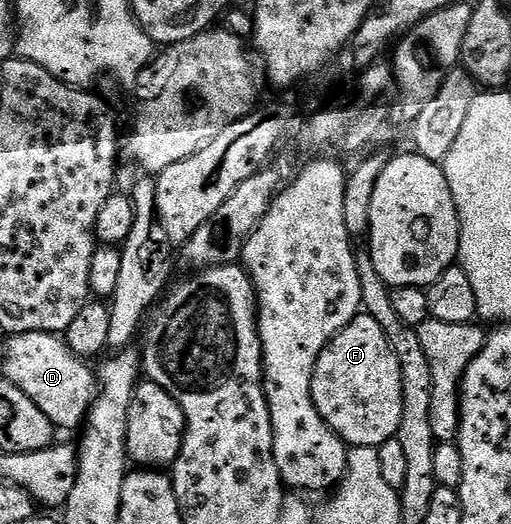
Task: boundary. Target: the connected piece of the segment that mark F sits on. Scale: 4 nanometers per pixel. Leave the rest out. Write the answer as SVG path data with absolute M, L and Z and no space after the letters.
M366 314L356 316L329 342L326 350L322 350L322 354L314 366L312 397L314 406L318 410L318 414L322 414L326 426L330 426L330 430L334 430L334 434L338 434L338 438L343 440L349 449L380 448L386 441L396 439L396 431L402 422L402 370L398 366L398 358L394 354L394 350L390 350L390 342L386 342L386 334L382 334L382 326L378 326L378 322L374 322L374 318L370 318Z

